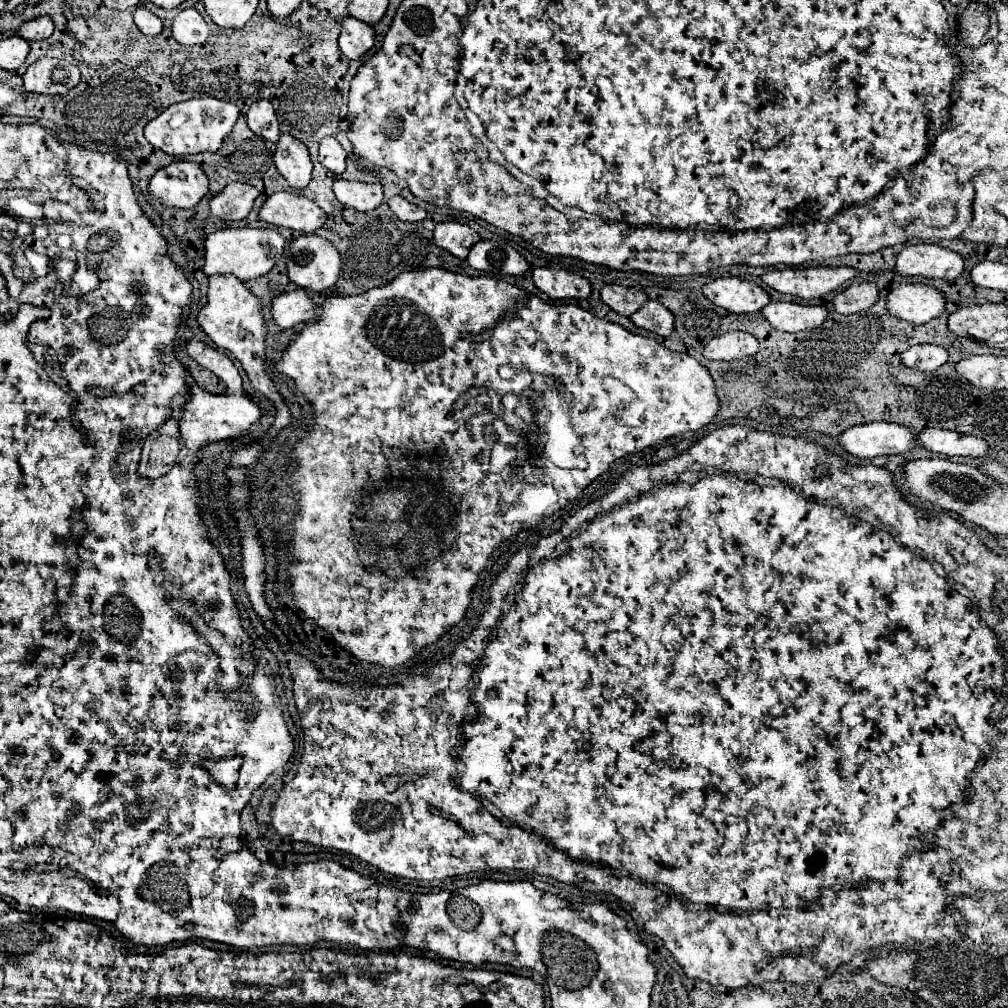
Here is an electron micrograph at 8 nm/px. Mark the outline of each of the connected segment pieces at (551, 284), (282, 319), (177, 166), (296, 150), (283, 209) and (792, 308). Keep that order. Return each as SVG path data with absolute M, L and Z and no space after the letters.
M536 268L532 272L534 284L538 290L542 290L550 300L580 300L588 298L592 288L590 282L578 274L560 270L554 272L550 268Z
M306 290L284 292L272 300L272 316L282 330L294 328L302 322L310 322L316 318L316 314L318 312L314 298Z
M174 162L150 178L148 190L172 208L194 208L210 192L208 186L208 176L198 164Z
M288 132L280 134L280 140L274 152L274 162L276 162L278 172L286 178L286 182L292 188L300 190L308 186L312 178L312 162L310 162L310 154L304 142L290 136Z
M276 192L268 196L260 208L260 218L272 226L284 226L296 232L316 232L328 220L328 214L312 200L292 192Z
M770 302L762 308L768 322L782 332L802 332L812 330L828 318L826 306L810 306L810 304L796 304L796 302Z

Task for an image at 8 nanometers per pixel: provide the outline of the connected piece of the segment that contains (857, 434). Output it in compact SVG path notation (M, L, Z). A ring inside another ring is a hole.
M870 422L848 428L840 434L840 444L858 458L908 454L916 446L916 432L894 422Z

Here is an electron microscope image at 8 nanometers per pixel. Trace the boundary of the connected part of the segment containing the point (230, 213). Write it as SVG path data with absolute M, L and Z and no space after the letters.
M232 182L210 200L210 210L222 220L244 220L250 214L258 194L260 192L252 184Z

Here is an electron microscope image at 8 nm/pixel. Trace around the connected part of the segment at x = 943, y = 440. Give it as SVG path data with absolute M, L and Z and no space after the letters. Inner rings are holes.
M928 428L922 430L918 442L940 456L972 456L972 458L986 458L988 456L988 442L978 436L964 436L952 430L938 430Z

